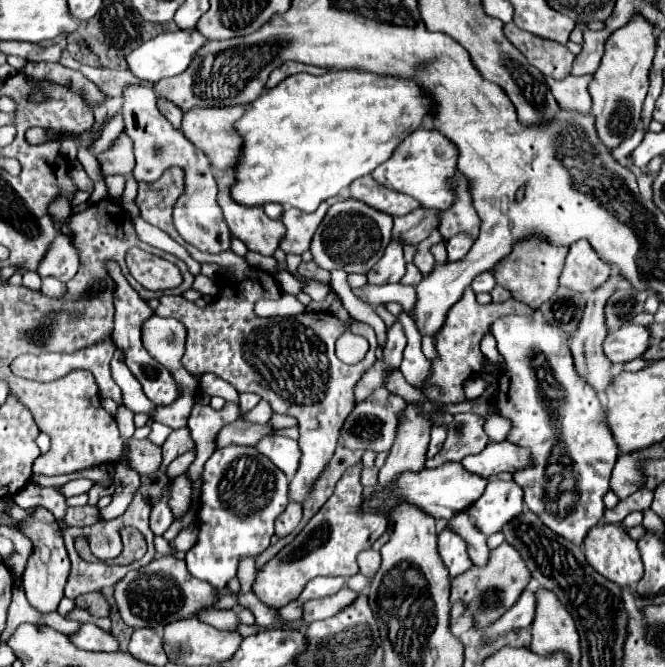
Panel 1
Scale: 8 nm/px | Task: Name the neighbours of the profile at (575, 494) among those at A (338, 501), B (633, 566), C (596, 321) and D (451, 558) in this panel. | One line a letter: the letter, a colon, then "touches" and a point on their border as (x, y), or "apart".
A: apart
B: touches (588, 532)
C: touches (577, 369)
D: apart

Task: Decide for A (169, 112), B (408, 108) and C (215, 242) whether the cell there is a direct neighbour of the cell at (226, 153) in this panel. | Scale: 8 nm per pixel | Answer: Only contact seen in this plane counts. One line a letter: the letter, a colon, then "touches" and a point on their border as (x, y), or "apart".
A: touches (181, 120)
B: touches (239, 136)
C: touches (198, 149)

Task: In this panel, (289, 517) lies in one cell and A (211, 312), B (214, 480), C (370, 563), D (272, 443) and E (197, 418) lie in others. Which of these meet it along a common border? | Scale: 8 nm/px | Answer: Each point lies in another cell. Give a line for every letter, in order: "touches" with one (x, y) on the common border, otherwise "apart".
A: touches (295, 500)
B: touches (279, 514)
C: apart
D: apart
E: apart

